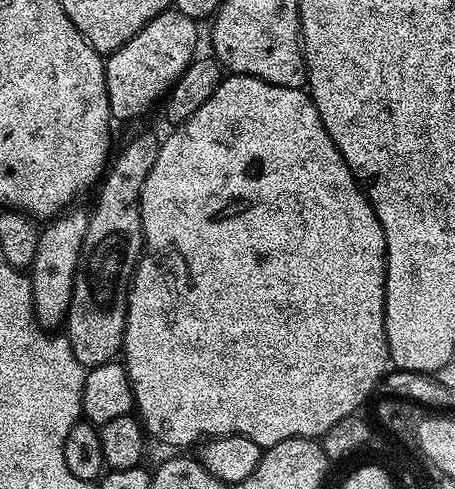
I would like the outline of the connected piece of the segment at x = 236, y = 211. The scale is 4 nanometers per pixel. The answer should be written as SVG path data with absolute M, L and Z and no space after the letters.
M226 75L223 76L220 87L216 87L216 91L212 91L212 99L208 99L208 103L204 103L204 107L200 107L200 111L196 111L196 115L192 115L192 119L188 119L183 125L171 128L169 131L171 133L166 138L164 136L161 138L156 163L152 163L152 171L148 171L148 179L144 179L144 187L138 196L138 206L142 216L142 258L134 269L134 280L130 282L130 288L126 295L126 330L122 340L121 356L124 358L128 379L132 383L137 416L147 434L153 440L155 437L156 440L163 441L166 445L196 444L195 446L197 446L205 437L217 439L231 437L237 433L241 437L252 439L252 443L263 447L284 443L284 439L293 437L320 439L332 427L336 427L336 423L340 423L340 419L355 416L361 410L358 408L373 395L378 380L385 375L386 369L388 370L390 352L386 342L386 240L380 219L370 205L370 200L362 192L361 184L354 177L354 172L340 155L332 135L328 135L314 106L314 100L310 97L309 92L302 89L280 87L255 77Z

